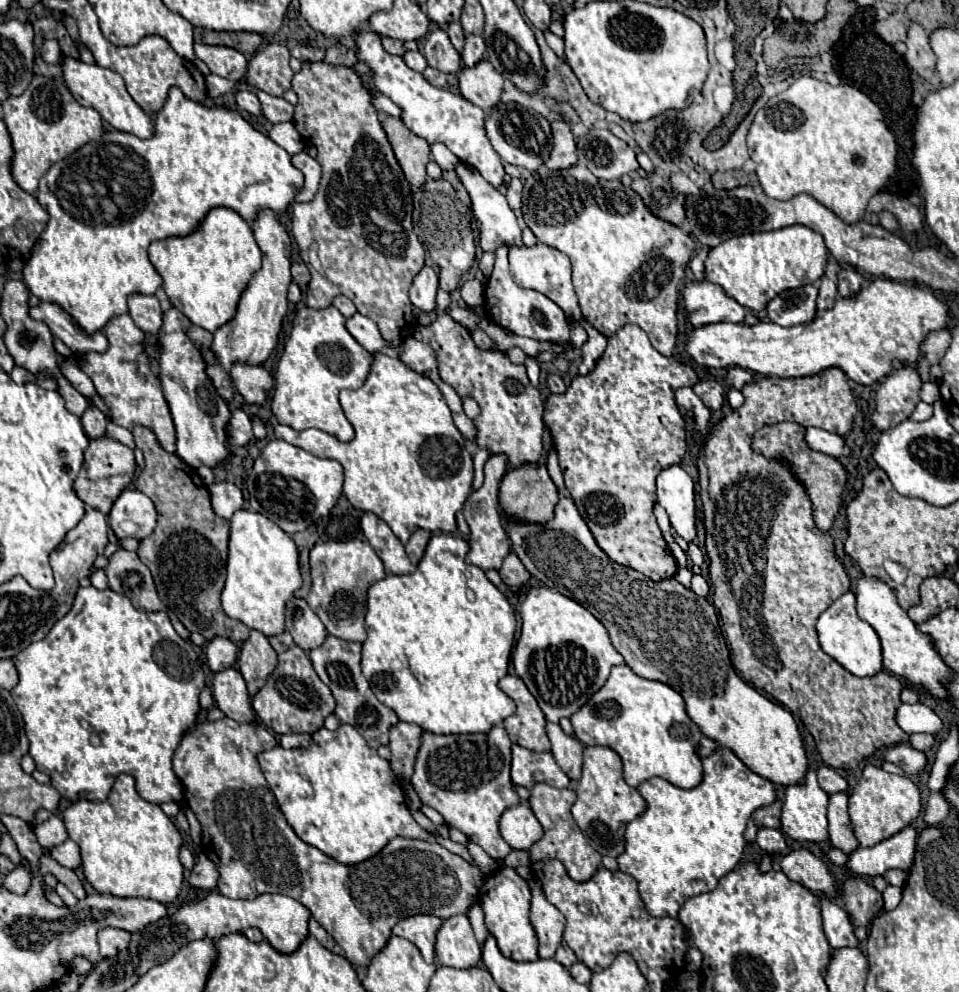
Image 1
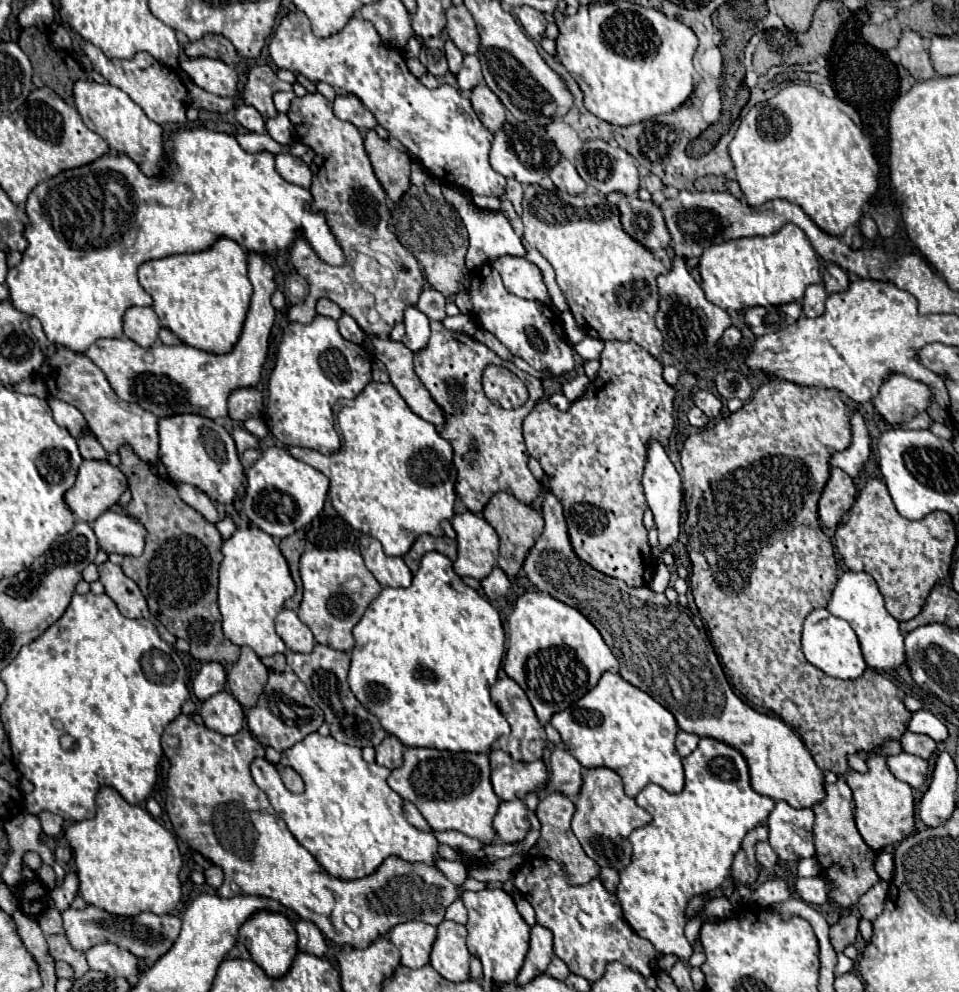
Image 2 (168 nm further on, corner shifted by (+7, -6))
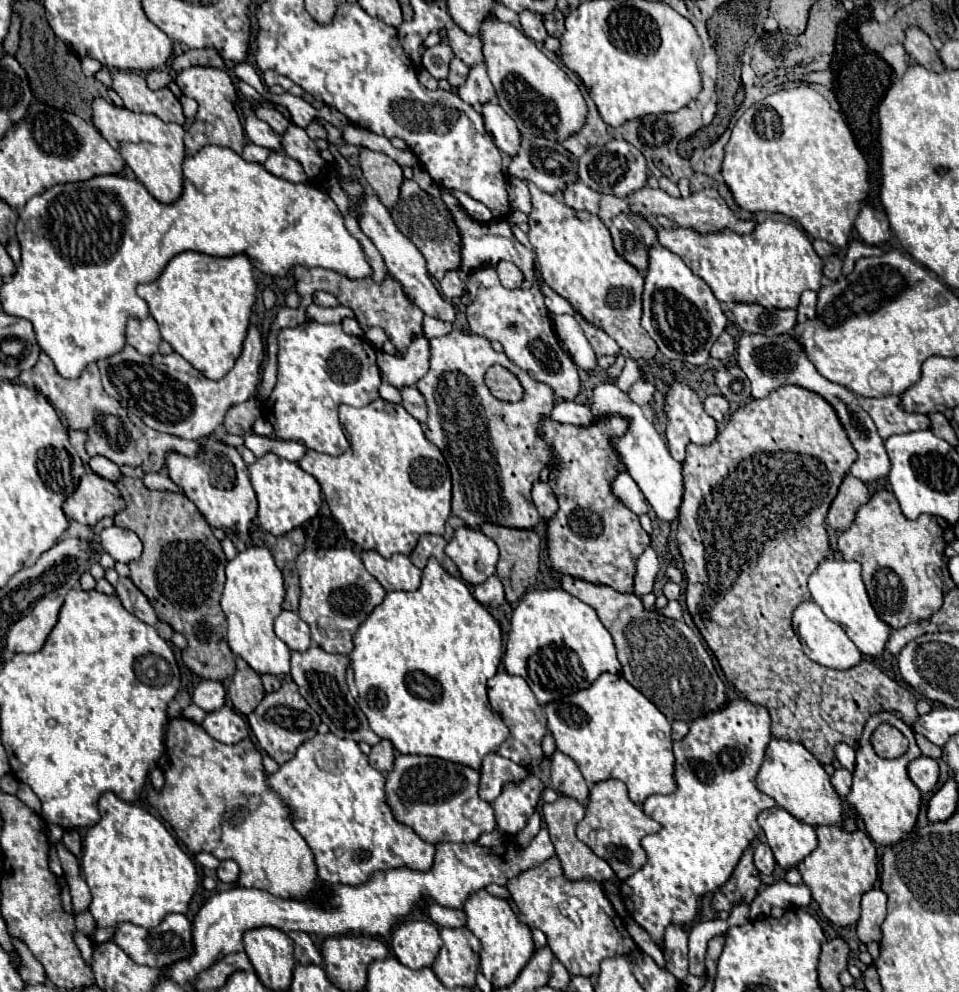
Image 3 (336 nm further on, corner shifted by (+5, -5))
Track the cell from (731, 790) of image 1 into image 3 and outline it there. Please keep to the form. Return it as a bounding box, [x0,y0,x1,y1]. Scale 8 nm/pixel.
[620,698,776,946]

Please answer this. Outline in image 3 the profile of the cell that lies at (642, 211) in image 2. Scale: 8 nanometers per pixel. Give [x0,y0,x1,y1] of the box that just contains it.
[610,212,656,274]

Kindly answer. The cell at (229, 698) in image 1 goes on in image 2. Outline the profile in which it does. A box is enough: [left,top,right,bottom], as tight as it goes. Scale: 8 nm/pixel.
[200,691,244,735]

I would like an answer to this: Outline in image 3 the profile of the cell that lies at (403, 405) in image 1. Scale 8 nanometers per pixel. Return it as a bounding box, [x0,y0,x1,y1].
[298,398,450,558]

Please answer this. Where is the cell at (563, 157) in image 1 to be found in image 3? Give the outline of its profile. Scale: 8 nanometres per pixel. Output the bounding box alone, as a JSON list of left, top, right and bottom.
[564,180,598,214]

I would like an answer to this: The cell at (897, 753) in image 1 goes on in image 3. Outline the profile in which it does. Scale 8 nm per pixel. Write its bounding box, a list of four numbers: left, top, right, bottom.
[908,756,940,792]

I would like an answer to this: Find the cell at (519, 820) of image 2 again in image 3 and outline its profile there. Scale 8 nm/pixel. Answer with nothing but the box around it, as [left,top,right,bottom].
[492,774,544,834]

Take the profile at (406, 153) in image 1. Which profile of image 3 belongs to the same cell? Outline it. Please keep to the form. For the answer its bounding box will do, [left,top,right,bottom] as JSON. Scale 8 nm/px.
[360,148,404,208]

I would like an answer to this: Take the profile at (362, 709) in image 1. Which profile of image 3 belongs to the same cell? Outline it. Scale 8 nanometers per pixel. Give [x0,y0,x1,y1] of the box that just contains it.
[290,646,380,746]

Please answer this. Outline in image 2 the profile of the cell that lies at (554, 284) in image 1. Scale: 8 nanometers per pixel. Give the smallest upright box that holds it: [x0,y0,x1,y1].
[492,255,552,305]

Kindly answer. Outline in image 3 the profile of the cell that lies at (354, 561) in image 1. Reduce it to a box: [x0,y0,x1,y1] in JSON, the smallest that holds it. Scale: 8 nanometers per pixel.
[296,548,386,656]

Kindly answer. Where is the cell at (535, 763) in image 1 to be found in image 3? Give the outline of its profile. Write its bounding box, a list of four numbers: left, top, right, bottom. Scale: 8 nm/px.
[478,754,528,804]

